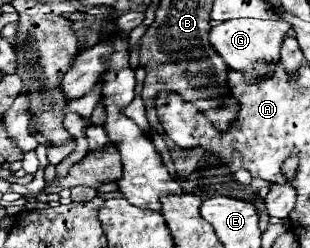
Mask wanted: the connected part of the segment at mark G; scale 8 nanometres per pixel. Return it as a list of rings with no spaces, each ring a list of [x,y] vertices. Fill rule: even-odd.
[[[232,18],[224,20],[210,30],[210,46],[220,54],[220,58],[232,68],[242,74],[260,72],[264,74],[272,66],[280,62],[280,46],[284,36],[290,32],[286,20],[258,20],[258,18]]]

